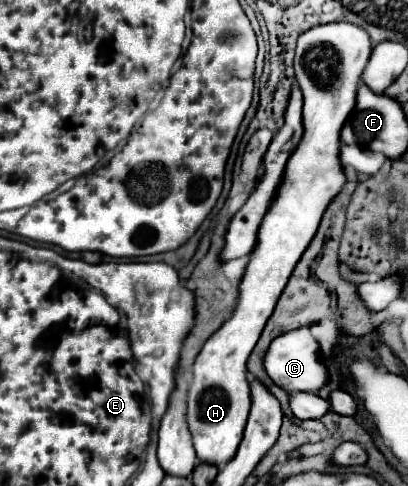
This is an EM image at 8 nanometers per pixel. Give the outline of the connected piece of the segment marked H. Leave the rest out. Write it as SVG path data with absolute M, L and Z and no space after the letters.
M331 23L331 25L319 25L309 29L297 39L297 53L295 53L295 77L299 81L299 87L303 91L303 141L295 149L295 153L287 161L283 185L279 187L279 193L275 201L271 203L257 235L257 247L255 253L251 255L243 281L241 281L241 295L235 313L223 323L223 327L209 337L209 341L203 345L201 353L197 355L193 363L193 383L187 393L187 423L191 431L191 441L193 449L197 455L199 463L209 463L209 465L225 465L231 461L231 457L237 453L237 447L243 439L243 429L245 421L249 415L251 407L251 395L249 395L249 383L247 383L247 357L253 351L255 343L259 341L259 333L263 331L263 325L267 323L269 315L275 309L275 303L287 285L287 279L307 249L309 241L313 239L321 215L327 209L329 201L339 193L345 175L339 163L339 131L349 115L349 111L355 105L355 89L361 77L363 67L367 65L371 55L371 41L367 31L363 31L357 25L349 23Z

